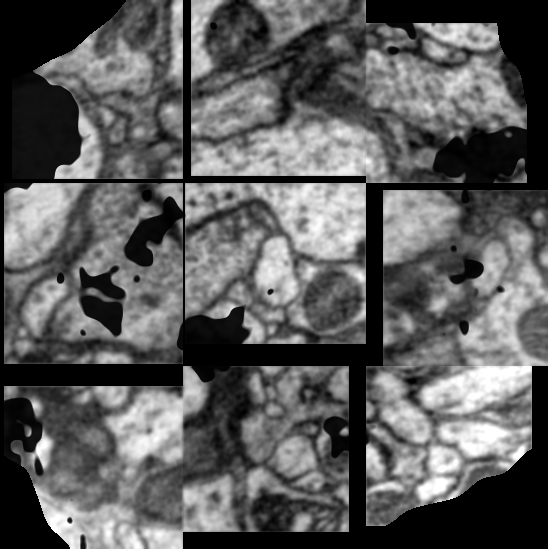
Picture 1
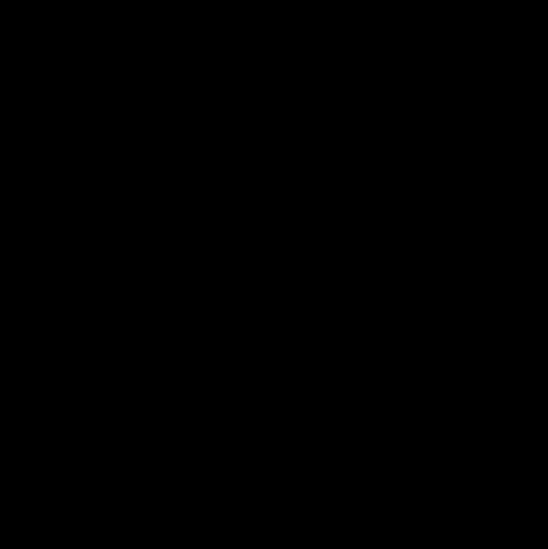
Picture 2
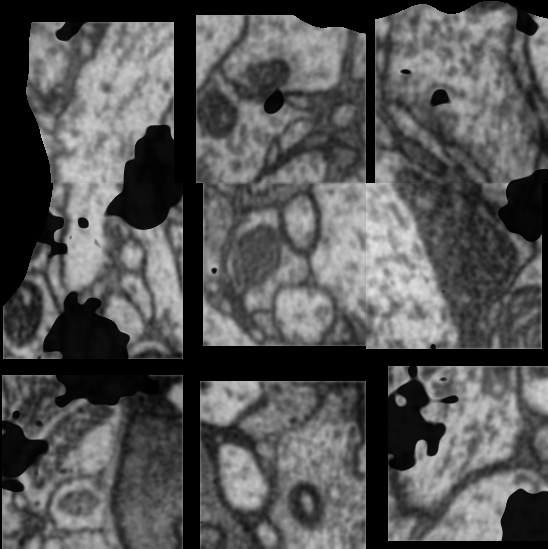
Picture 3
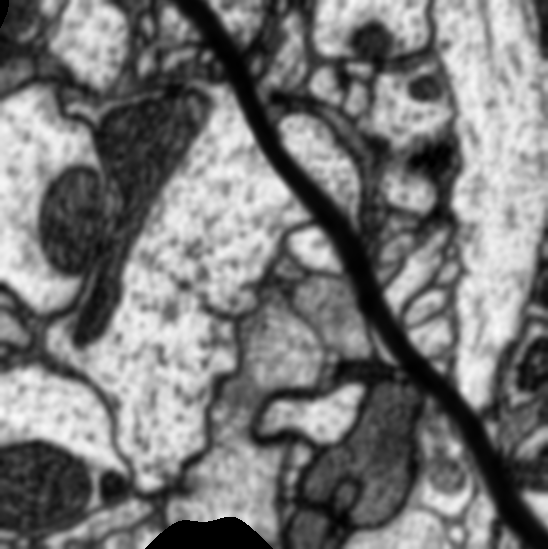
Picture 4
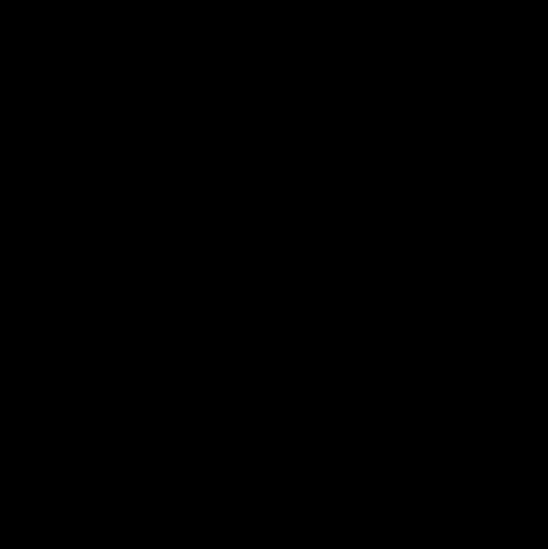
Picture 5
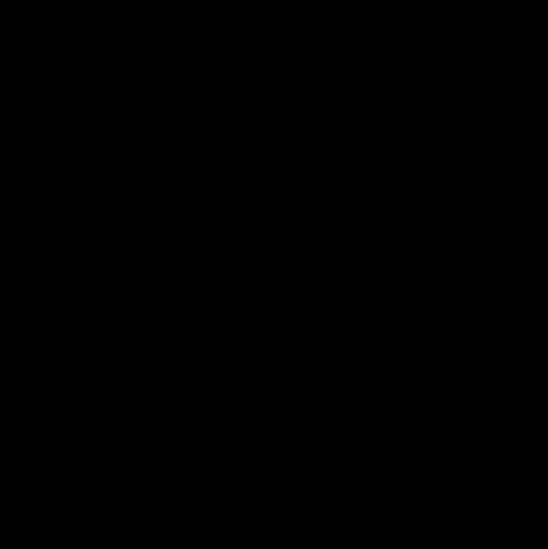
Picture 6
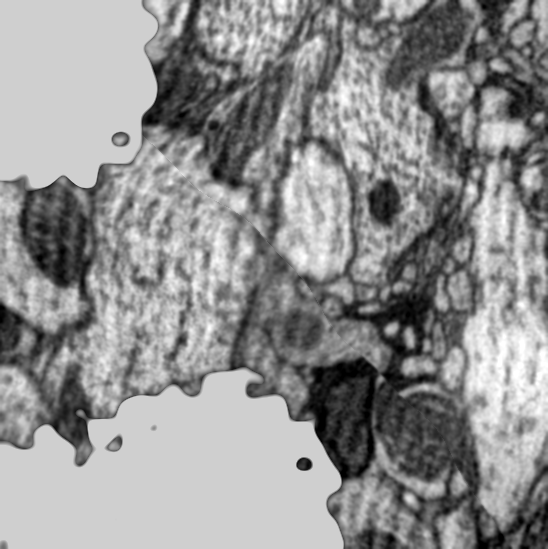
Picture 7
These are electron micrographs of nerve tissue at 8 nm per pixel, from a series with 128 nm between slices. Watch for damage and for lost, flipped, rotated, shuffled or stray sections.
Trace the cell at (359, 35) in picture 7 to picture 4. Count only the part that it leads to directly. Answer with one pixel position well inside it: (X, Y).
(324, 84)

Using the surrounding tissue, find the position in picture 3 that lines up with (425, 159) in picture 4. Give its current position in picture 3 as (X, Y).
(201, 177)

